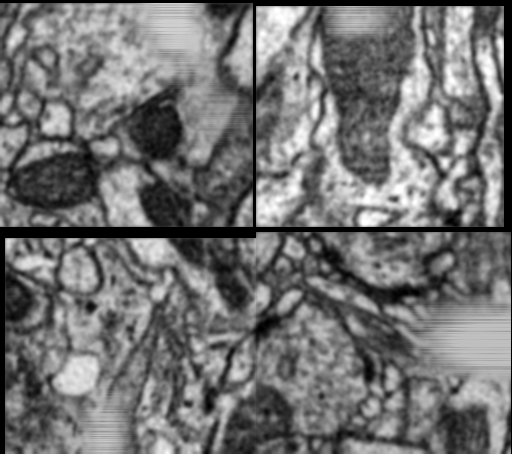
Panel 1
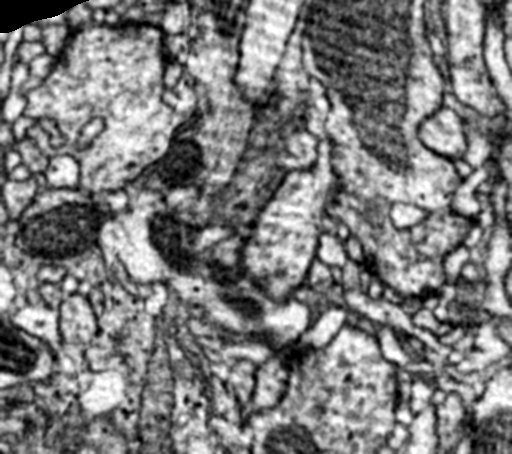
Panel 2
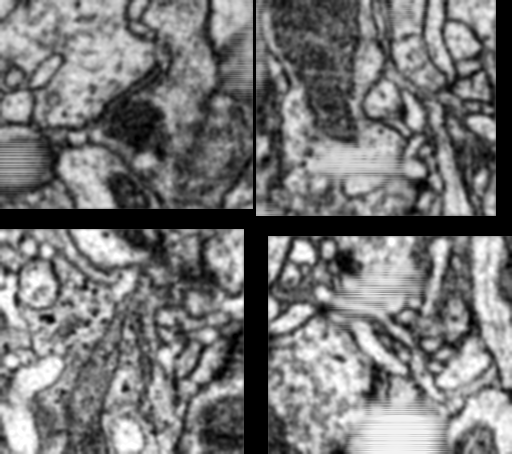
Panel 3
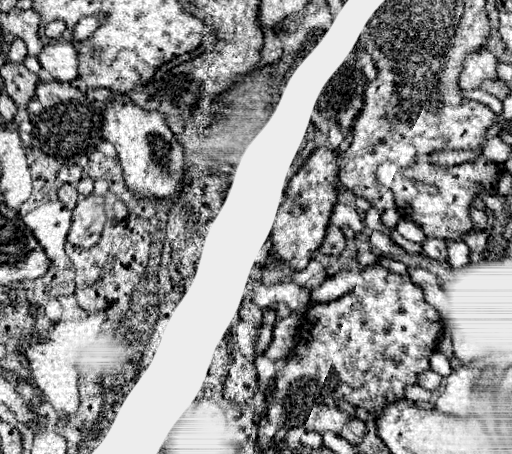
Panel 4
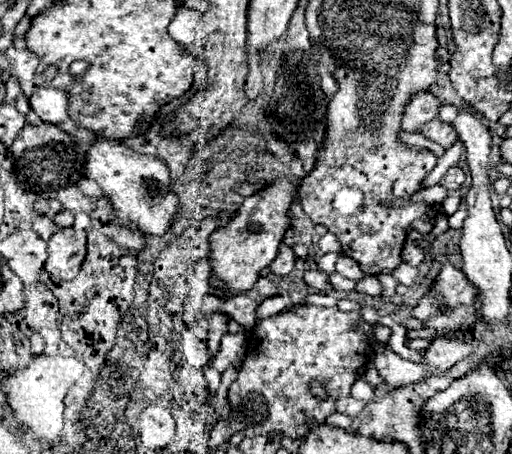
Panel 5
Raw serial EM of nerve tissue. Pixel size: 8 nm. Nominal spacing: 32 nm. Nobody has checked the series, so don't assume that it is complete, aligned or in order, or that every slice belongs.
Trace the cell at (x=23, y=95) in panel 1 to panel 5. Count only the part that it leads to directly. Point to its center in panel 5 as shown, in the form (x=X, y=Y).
(x=22, y=64)

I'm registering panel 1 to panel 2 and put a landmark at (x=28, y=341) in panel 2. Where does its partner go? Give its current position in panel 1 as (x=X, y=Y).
(x=24, y=284)

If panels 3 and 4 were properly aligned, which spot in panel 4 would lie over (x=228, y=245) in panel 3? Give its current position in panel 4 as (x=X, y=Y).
(x=297, y=212)

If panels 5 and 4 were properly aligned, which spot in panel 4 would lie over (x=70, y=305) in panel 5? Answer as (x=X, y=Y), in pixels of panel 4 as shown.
(x=87, y=272)

